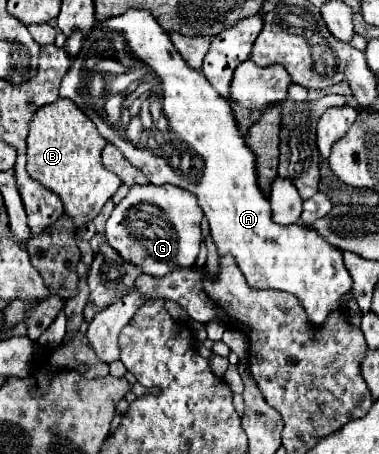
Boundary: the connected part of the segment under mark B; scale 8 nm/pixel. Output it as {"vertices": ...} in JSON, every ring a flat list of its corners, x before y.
{"vertices":[[70,99,40,107,28,127,28,173,60,195,64,211,74,219,76,229,84,227,120,187,120,179,100,163,100,153,106,147,104,137]]}

